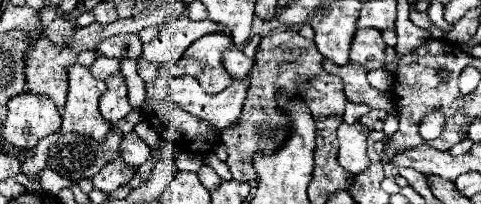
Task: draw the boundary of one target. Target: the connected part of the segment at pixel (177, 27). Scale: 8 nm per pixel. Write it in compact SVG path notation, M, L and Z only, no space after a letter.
M188 17L174 19L162 25L156 37L142 47L142 55L150 63L158 63L158 65L176 63L196 39L214 31L224 31L224 35L230 35L230 31L218 27L218 23L214 23L212 19L204 19L204 21L190 21Z

